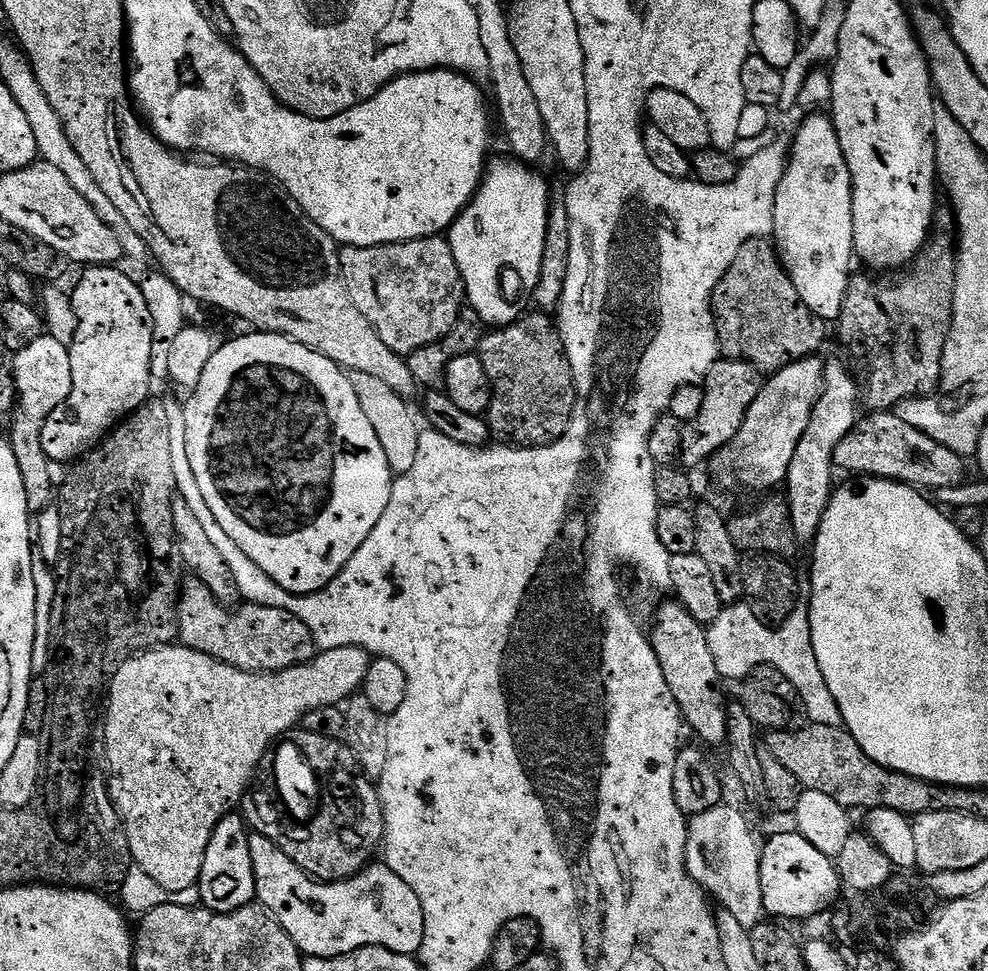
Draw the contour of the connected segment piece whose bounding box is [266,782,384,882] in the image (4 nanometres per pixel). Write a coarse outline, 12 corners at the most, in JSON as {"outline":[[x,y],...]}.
{"outline":[[377,785],[360,828],[285,822],[267,836],[313,880],[348,880],[384,842]]}

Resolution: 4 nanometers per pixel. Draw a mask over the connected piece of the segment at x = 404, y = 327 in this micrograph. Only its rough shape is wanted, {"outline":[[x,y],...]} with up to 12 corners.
{"outline":[[443,235],[340,248],[358,310],[399,356],[462,319]]}

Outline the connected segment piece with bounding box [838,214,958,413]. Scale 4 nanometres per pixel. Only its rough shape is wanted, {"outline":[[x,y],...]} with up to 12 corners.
{"outline":[[953,217],[887,279],[853,275],[838,327],[864,352],[862,404],[939,387]]}

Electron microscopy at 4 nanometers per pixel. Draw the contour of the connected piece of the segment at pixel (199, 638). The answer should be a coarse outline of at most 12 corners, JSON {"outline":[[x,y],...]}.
{"outline":[[180,589],[183,647],[247,672],[318,655],[294,614]]}

